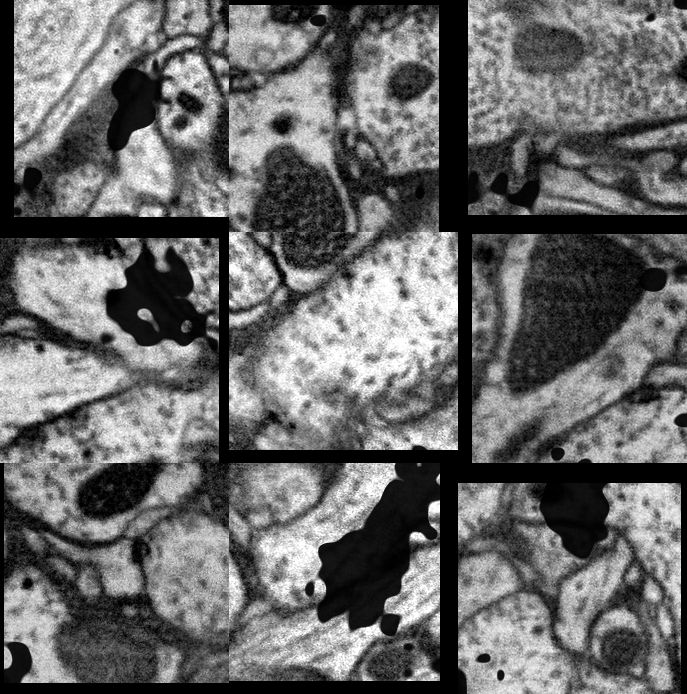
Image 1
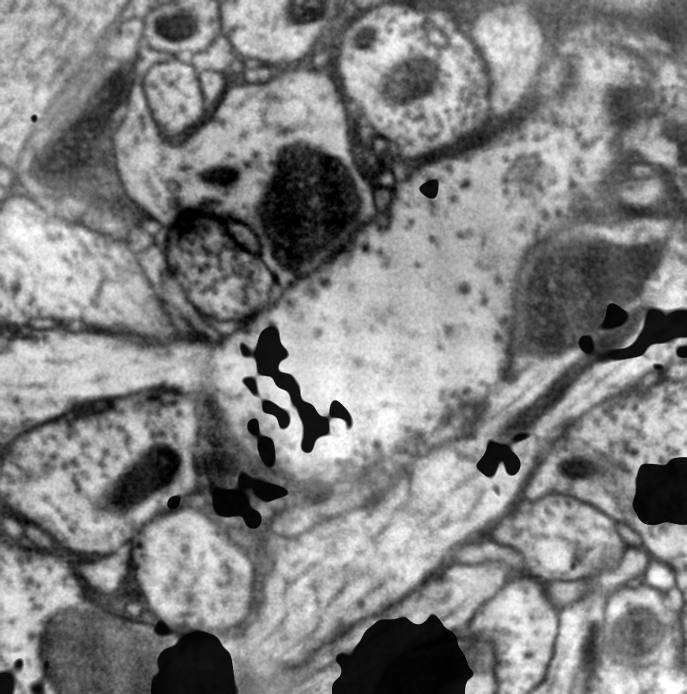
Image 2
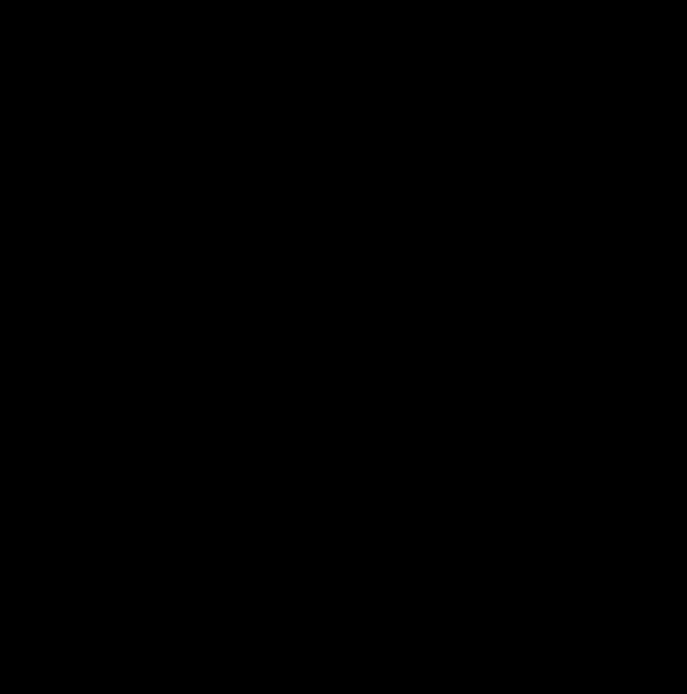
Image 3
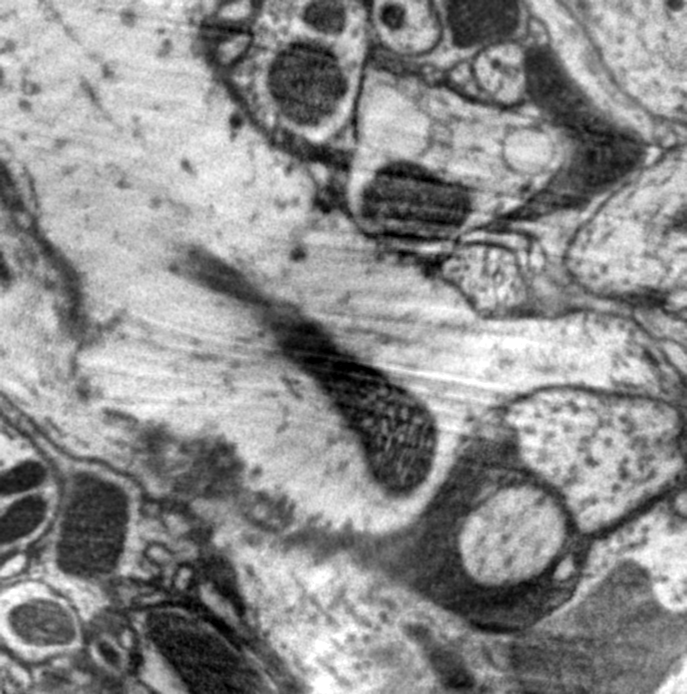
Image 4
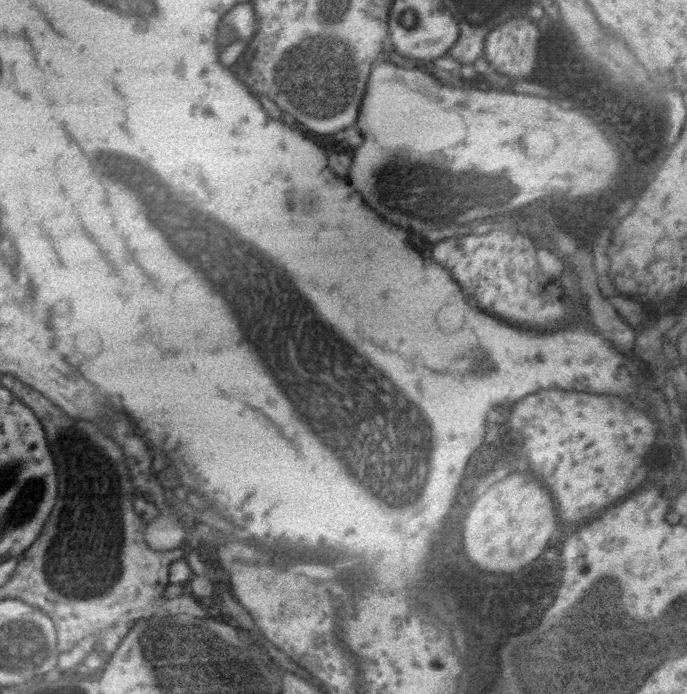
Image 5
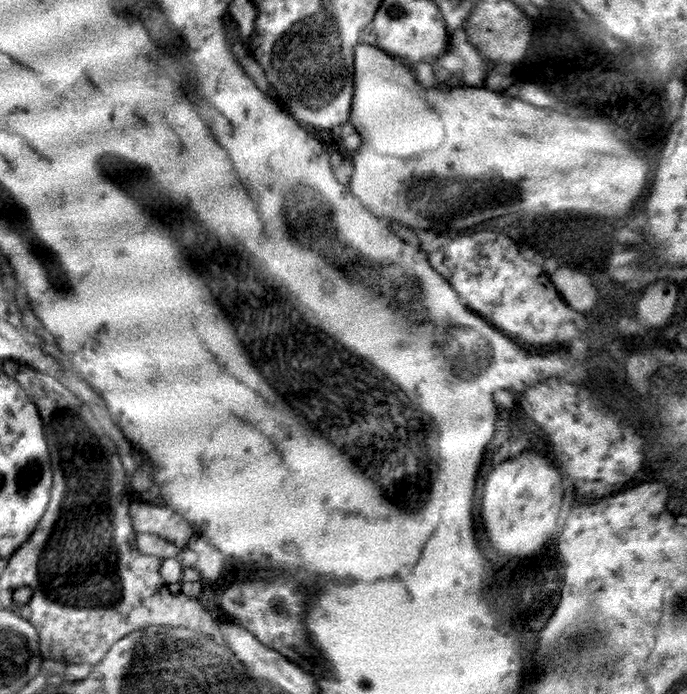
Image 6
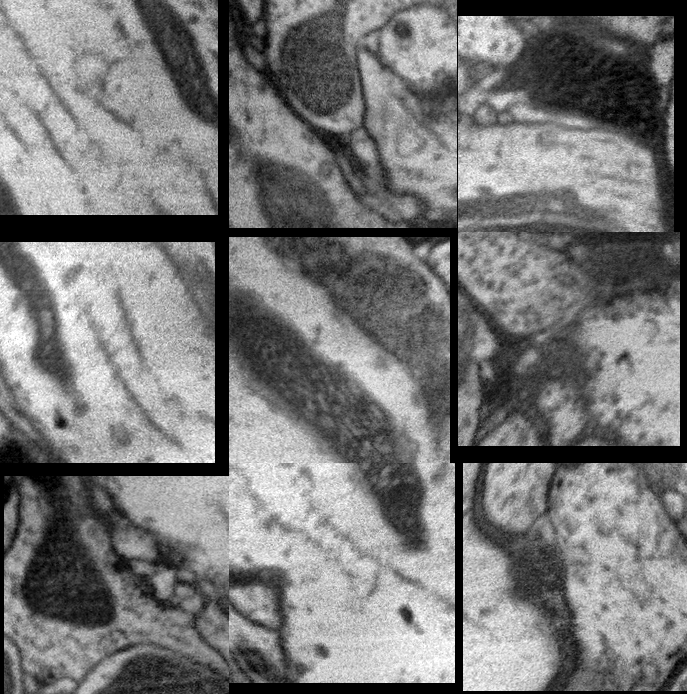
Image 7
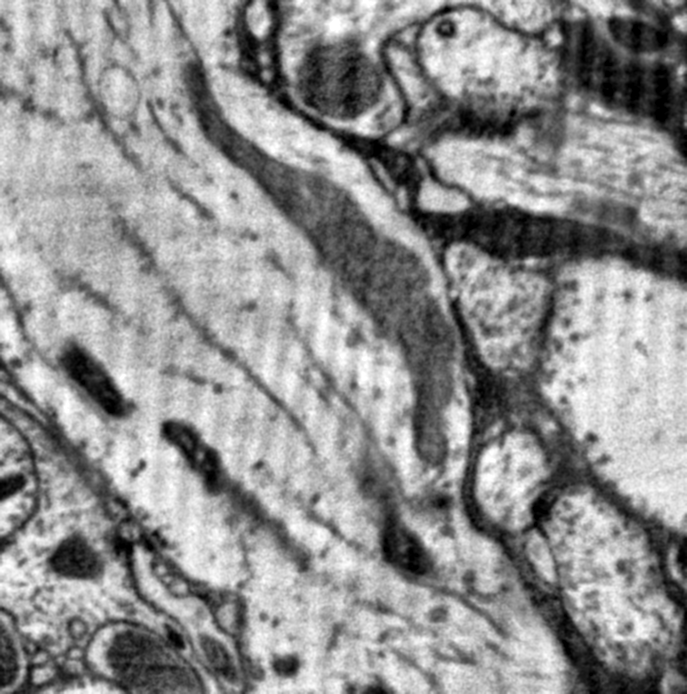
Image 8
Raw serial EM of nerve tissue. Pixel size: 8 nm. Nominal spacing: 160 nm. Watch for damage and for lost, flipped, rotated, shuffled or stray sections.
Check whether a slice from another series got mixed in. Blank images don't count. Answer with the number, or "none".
none

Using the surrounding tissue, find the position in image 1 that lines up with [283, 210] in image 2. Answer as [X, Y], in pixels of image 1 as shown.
[264, 215]

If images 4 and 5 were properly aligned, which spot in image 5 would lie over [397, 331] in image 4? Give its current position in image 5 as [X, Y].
[380, 320]

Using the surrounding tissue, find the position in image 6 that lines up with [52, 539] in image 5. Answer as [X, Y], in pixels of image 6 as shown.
[53, 537]

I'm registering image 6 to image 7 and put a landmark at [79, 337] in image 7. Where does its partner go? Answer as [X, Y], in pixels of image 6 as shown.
[108, 318]

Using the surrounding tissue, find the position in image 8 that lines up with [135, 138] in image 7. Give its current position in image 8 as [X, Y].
[157, 166]

